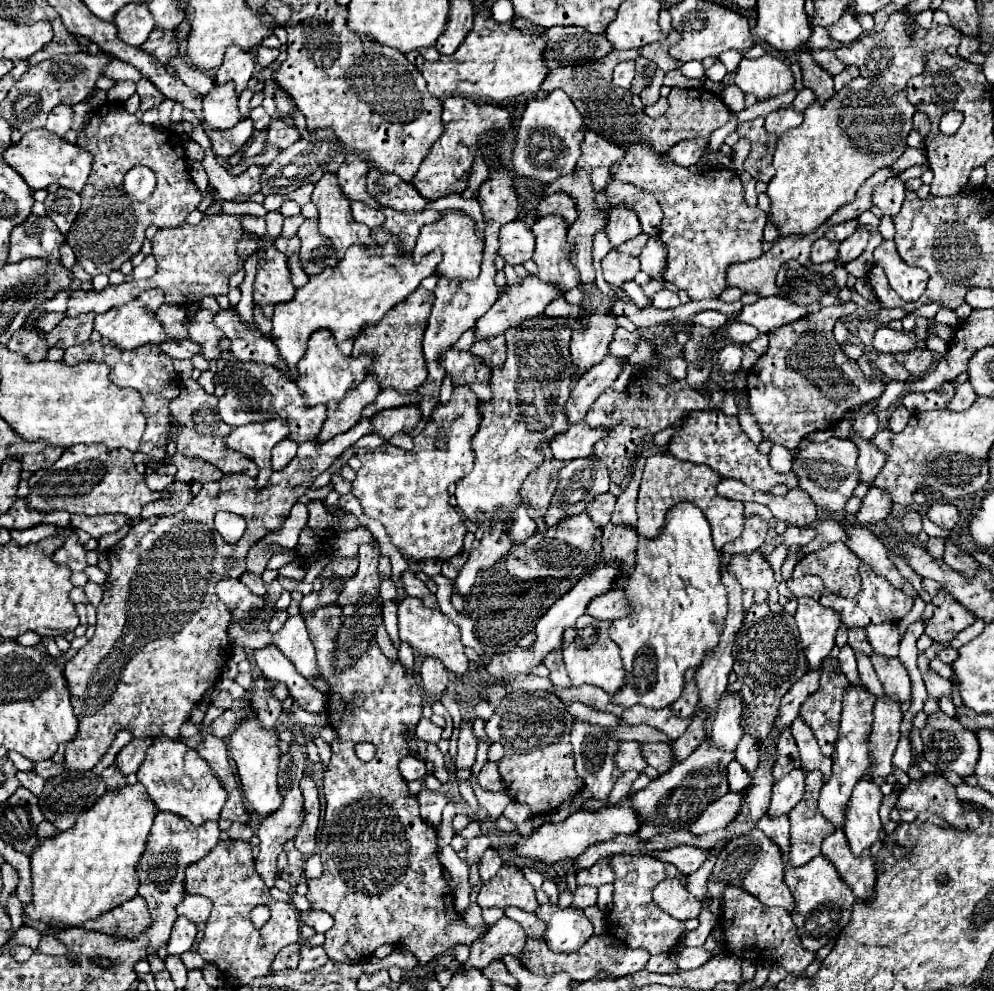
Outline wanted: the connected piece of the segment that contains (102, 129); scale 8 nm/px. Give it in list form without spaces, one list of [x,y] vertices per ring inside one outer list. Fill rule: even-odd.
[[[104,104],[92,114],[76,138],[76,146],[92,152],[92,172],[80,192],[82,208],[66,234],[66,242],[74,250],[78,264],[90,276],[96,276],[110,274],[136,256],[144,242],[144,230],[150,224],[158,228],[182,226],[186,216],[196,210],[202,194],[188,174],[180,136],[166,128],[144,124],[138,116],[128,114],[122,104]],[[132,166],[146,166],[156,174],[156,188],[142,202],[128,198],[124,192],[124,176]]]

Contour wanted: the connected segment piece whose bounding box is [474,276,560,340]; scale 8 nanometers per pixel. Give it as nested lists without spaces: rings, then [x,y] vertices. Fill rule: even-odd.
[[[526,276],[518,286],[506,288],[500,298],[496,300],[496,304],[492,304],[492,308],[476,322],[474,330],[476,330],[476,340],[484,340],[484,338],[492,338],[492,336],[500,336],[504,334],[508,328],[516,328],[520,326],[524,320],[528,318],[536,318],[538,314],[544,312],[544,308],[552,302],[560,298],[560,288],[552,288],[552,284],[544,284],[544,280],[540,280],[538,276]]]

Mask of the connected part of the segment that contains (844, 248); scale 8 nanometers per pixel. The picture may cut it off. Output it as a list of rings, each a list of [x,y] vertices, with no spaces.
[[[858,228],[856,234],[852,234],[852,236],[850,236],[848,240],[844,240],[844,242],[840,242],[836,262],[838,262],[840,266],[846,266],[850,260],[858,258],[858,256],[866,250],[868,238],[870,238],[870,232],[866,232],[864,228]]]

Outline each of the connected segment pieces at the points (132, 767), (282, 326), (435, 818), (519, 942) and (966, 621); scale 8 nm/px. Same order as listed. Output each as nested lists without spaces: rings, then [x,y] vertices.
[[[134,738],[118,756],[116,756],[116,762],[118,762],[118,768],[122,770],[124,776],[128,776],[130,772],[136,772],[140,768],[140,764],[144,762],[144,754],[146,754],[146,740],[140,740],[140,738]]]
[[[388,240],[384,246],[368,248],[364,244],[354,244],[334,268],[326,268],[320,274],[310,276],[308,284],[296,290],[290,302],[278,304],[272,324],[274,324],[274,344],[280,356],[290,368],[296,368],[298,360],[308,348],[308,338],[318,328],[328,328],[334,332],[336,342],[358,336],[364,324],[378,322],[386,316],[390,308],[406,300],[424,278],[436,274],[436,264],[440,262],[440,248],[424,256],[418,264],[412,256],[400,256],[396,240]]]
[[[422,790],[418,794],[418,802],[420,802],[420,814],[422,814],[424,822],[436,828],[442,821],[442,811],[446,806],[446,798],[438,792]]]
[[[500,918],[488,932],[472,944],[470,958],[466,966],[470,968],[486,968],[492,960],[502,958],[504,954],[520,956],[526,944],[526,934],[522,926],[510,918]]]
[[[924,578],[922,588],[930,594],[930,602],[934,606],[934,616],[926,624],[926,634],[936,642],[948,642],[964,628],[972,626],[976,622],[976,616],[972,616],[958,600],[952,598],[950,592],[944,592],[940,584],[934,580]]]

